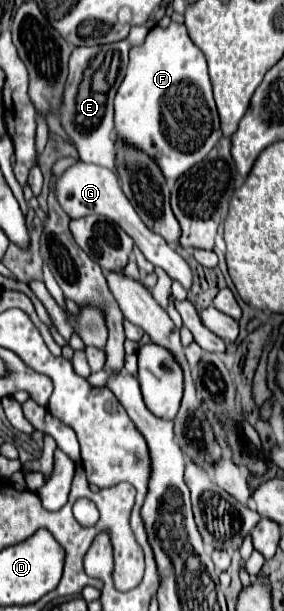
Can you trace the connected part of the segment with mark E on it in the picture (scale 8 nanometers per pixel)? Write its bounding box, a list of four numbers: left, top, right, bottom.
[61,26,149,170]

